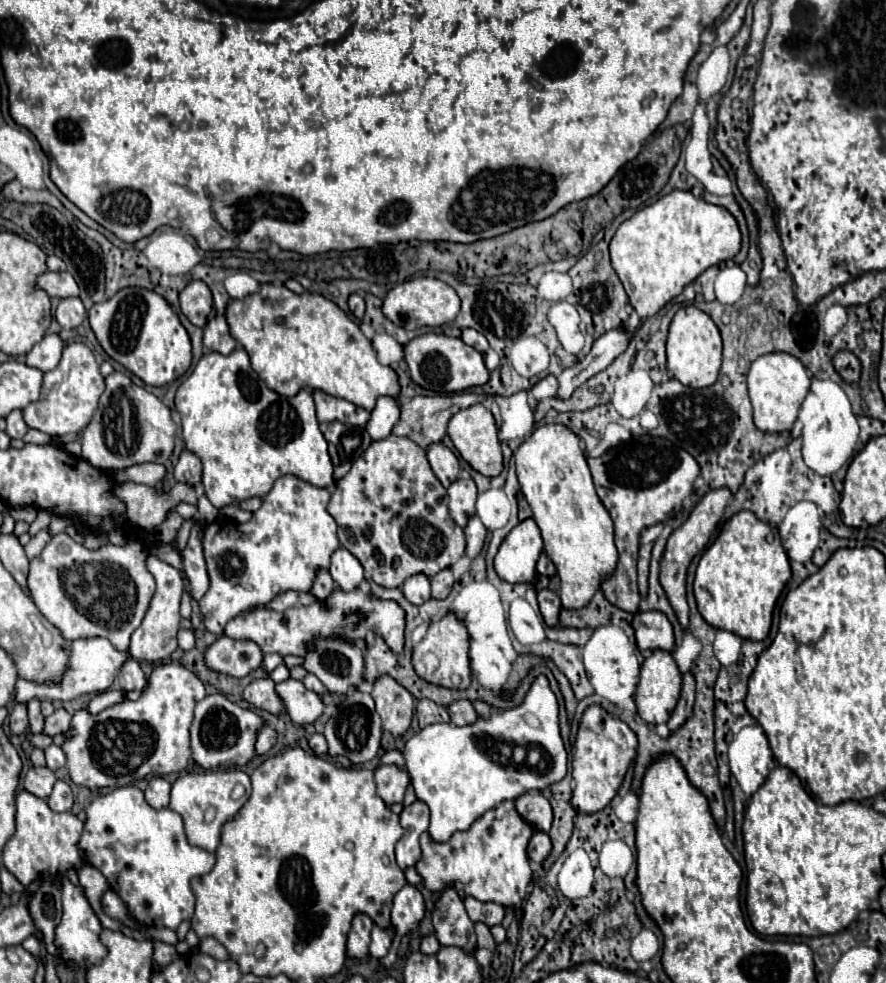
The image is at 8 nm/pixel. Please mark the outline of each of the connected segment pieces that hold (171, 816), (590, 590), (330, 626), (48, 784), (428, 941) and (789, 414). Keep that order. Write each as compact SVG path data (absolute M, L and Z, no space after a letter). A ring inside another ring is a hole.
M118 787L108 795L96 797L88 805L80 849L86 853L86 861L108 879L110 889L126 903L130 917L138 925L168 927L168 929L178 929L178 925L184 919L192 919L194 895L190 889L190 879L208 873L216 863L214 853L188 843L182 817L176 811L152 809L138 787Z
M546 423L538 427L514 453L516 461L516 473L520 481L520 489L530 503L530 509L534 513L534 521L538 523L538 529L544 539L544 551L554 561L560 577L560 601L566 609L582 609L592 599L592 595L600 589L600 583L608 573L614 571L618 563L618 551L614 545L614 529L612 519L604 505L600 503L592 475L586 463L586 451L580 441L568 427Z
M360 589L344 593L334 591L328 601L328 609L310 593L288 591L272 599L268 605L254 607L234 617L224 633L238 641L254 641L264 653L278 655L304 655L306 643L314 637L344 637L348 641L366 639L368 633L378 633L386 639L394 653L402 653L404 647L404 611L396 601L380 601L362 593Z
M30 767L24 777L24 789L40 799L50 797L54 783L56 783L56 775L48 767Z
M426 935L420 943L420 951L426 955L434 955L434 953L438 953L438 949L440 949L440 943L434 935Z
M766 353L758 357L748 371L748 391L754 409L754 425L766 433L782 433L790 431L802 399L810 389L810 377L806 367L788 353Z

